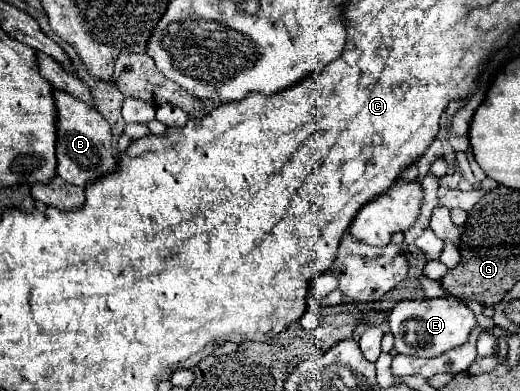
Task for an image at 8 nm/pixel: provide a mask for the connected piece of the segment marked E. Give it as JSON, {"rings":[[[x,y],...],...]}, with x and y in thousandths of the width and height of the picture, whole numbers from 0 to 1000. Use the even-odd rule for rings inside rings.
{"rings":[[[873,760],[854,765],[812,765],[812,770],[769,770],[746,811],[750,847],[758,852],[758,893],[773,908],[800,913],[842,913],[873,887],[885,887],[900,872],[904,841],[912,836],[915,811],[904,785]]]}

